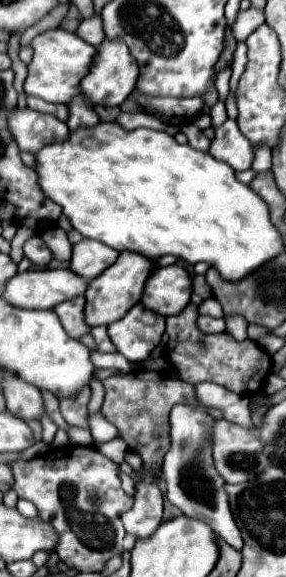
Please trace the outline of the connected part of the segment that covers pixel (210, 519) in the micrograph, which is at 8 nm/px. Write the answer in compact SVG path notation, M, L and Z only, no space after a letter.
M176 405L170 413L170 435L172 435L172 447L164 457L162 477L166 479L168 487L168 501L176 505L186 517L198 519L206 523L220 539L224 539L234 549L242 549L244 541L242 535L232 519L228 497L224 491L224 481L218 477L218 471L214 469L214 461L210 457L210 421L214 421L204 405L192 407L192 405Z

